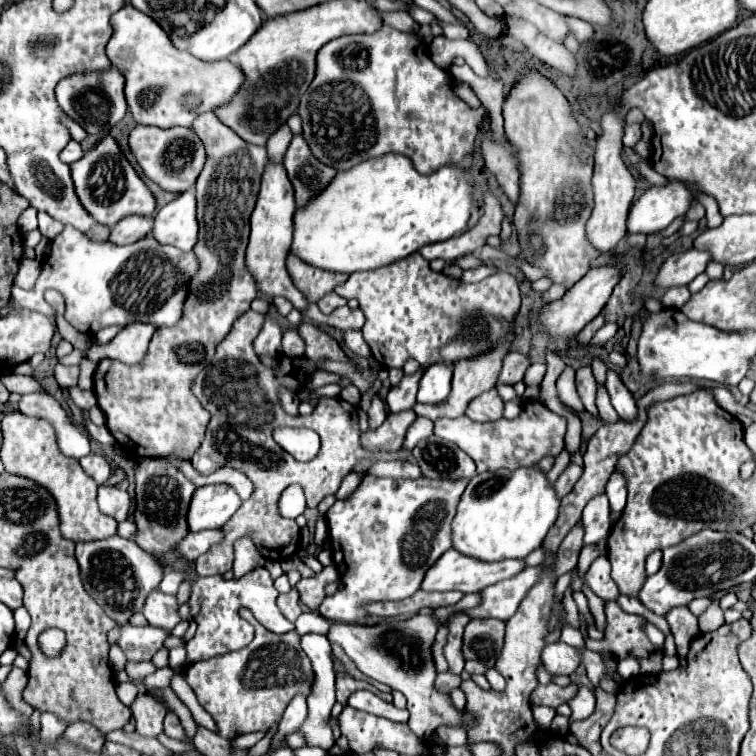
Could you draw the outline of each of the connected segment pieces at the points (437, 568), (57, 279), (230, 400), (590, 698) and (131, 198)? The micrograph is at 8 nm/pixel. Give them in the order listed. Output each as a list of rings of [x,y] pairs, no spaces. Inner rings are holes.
[[[448,550],[446,554],[442,554],[442,558],[438,558],[438,562],[434,562],[434,566],[430,566],[430,570],[424,574],[424,580],[420,584],[420,590],[426,592],[446,592],[446,590],[458,590],[462,594],[472,594],[472,592],[480,592],[490,584],[496,584],[500,580],[512,578],[516,574],[520,574],[526,568],[524,560],[502,560],[502,562],[478,562],[476,558],[468,558],[464,554],[458,554],[458,550]]]
[[[66,226],[64,232],[52,240],[52,254],[42,264],[36,290],[38,292],[58,290],[66,302],[64,318],[84,334],[96,334],[98,330],[110,324],[130,324],[134,322],[134,314],[144,314],[144,312],[152,312],[152,326],[158,328],[158,326],[170,326],[178,322],[178,318],[182,316],[186,282],[190,282],[196,268],[198,262],[194,258],[194,252],[182,252],[174,246],[162,246],[154,242],[150,236],[130,246],[114,246],[110,242],[94,242],[86,238],[84,232]]]
[[[248,310],[242,314],[230,334],[218,344],[214,360],[194,378],[192,390],[200,404],[210,412],[210,424],[206,428],[206,438],[202,446],[192,456],[192,466],[200,474],[212,474],[216,466],[234,466],[244,472],[252,484],[254,492],[249,499],[243,501],[238,511],[222,526],[224,538],[222,542],[210,546],[210,550],[194,562],[194,570],[200,576],[216,576],[224,574],[232,568],[234,540],[242,538],[242,534],[250,534],[258,552],[266,560],[286,560],[296,554],[300,548],[300,530],[294,520],[282,518],[278,512],[278,500],[284,488],[290,484],[300,484],[304,488],[306,500],[310,508],[316,508],[324,496],[334,495],[343,478],[353,471],[360,458],[374,458],[374,460],[410,460],[410,452],[378,452],[372,454],[360,446],[360,430],[358,430],[358,410],[356,406],[344,402],[342,398],[322,398],[316,404],[310,416],[290,416],[284,412],[278,390],[284,386],[290,392],[300,391],[308,380],[310,372],[320,370],[320,364],[326,360],[348,362],[360,372],[358,364],[344,354],[340,344],[310,322],[300,324],[300,336],[306,342],[306,350],[302,358],[288,358],[282,356],[276,366],[266,366],[254,352],[254,340],[262,330],[264,314]],[[276,426],[302,426],[312,428],[320,440],[320,452],[310,462],[298,462],[286,450],[282,450],[274,438],[272,430]]]
[[[580,686],[576,698],[570,700],[568,706],[572,708],[572,714],[570,714],[570,718],[568,718],[570,724],[588,718],[588,716],[594,712],[594,694],[592,694],[592,690],[586,688],[586,686]]]
[[[106,136],[90,152],[86,152],[78,162],[70,164],[74,190],[86,212],[104,226],[114,226],[126,216],[152,216],[154,214],[154,196],[140,180],[136,170],[120,154],[120,148],[112,136]]]

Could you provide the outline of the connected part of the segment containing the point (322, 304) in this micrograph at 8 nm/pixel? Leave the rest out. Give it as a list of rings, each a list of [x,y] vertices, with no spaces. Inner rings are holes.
[[[330,292],[330,294],[326,294],[326,296],[318,302],[318,308],[320,308],[322,314],[330,314],[332,310],[336,310],[336,308],[340,308],[340,306],[346,306],[346,304],[348,304],[346,298],[338,296],[336,292]]]

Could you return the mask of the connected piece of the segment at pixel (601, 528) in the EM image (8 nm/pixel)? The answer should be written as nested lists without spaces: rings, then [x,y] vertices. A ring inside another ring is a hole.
[[[606,494],[594,496],[582,514],[584,520],[584,544],[596,544],[610,534],[610,506],[606,502]]]

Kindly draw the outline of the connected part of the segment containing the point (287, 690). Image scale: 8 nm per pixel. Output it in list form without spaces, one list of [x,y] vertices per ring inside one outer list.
[[[240,608],[240,616],[256,628],[254,642],[236,652],[188,664],[182,670],[184,680],[194,690],[200,706],[214,718],[218,734],[228,740],[256,730],[270,730],[282,718],[288,702],[296,694],[308,698],[314,684],[310,658],[302,650],[296,630],[274,634],[258,624],[248,608]]]

